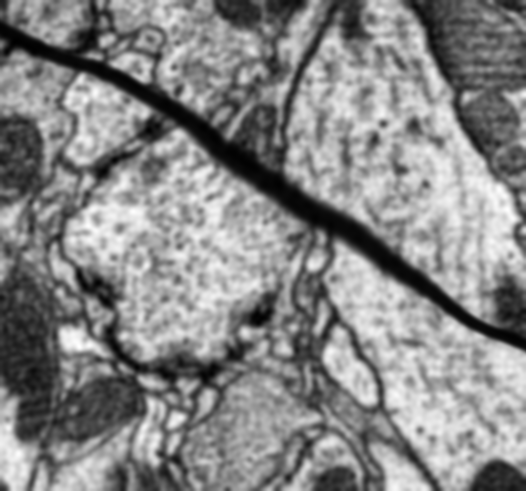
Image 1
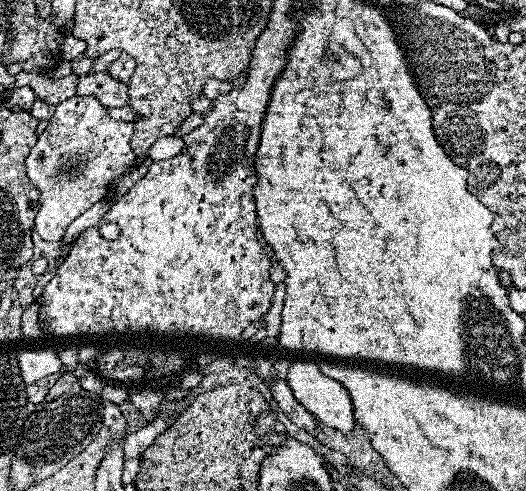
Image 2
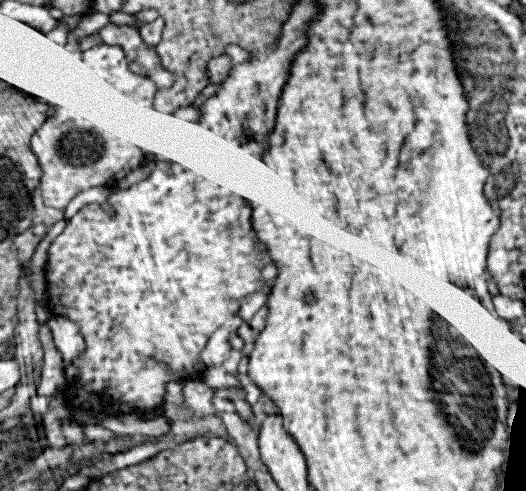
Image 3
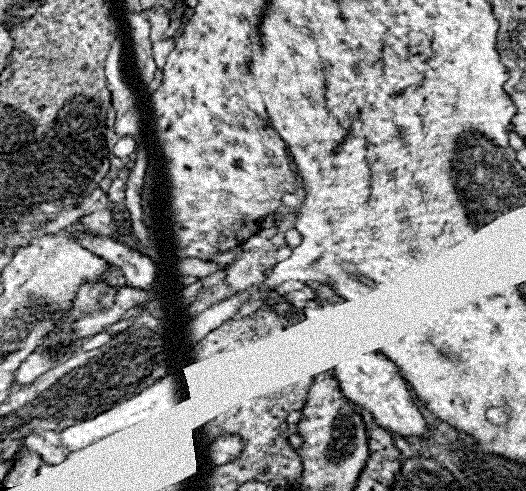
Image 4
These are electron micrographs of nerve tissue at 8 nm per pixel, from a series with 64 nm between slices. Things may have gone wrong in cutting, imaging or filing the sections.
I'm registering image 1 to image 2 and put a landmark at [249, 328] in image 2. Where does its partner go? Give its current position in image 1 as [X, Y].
[295, 239]

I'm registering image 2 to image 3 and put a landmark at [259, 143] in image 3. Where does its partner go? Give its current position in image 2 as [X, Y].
[239, 170]

